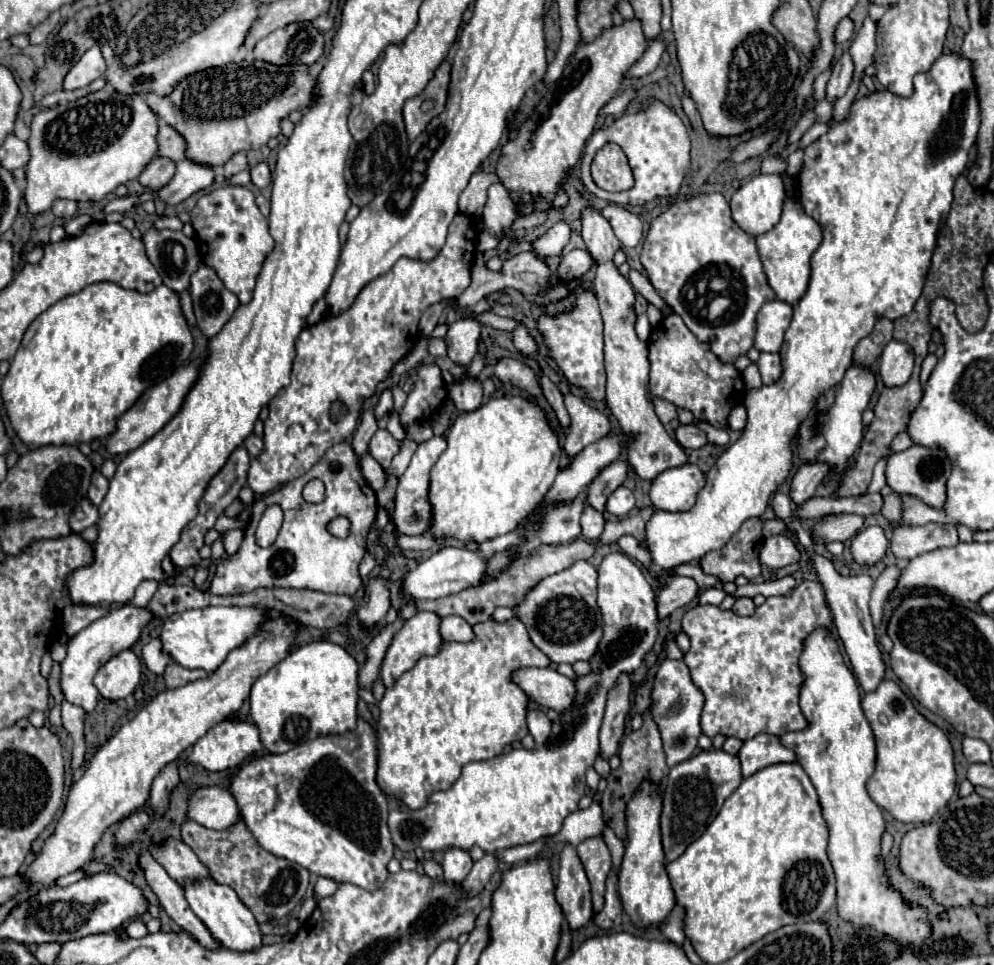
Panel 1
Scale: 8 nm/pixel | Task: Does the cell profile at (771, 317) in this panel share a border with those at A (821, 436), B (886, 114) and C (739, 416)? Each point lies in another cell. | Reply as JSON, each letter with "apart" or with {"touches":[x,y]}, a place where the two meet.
{"A":"apart","B":{"touches":[786,329]},"C":"apart"}

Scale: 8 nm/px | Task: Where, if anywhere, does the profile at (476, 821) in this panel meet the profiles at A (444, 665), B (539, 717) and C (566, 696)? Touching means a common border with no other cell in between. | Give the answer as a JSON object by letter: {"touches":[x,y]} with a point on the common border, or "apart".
{"A":{"touches":[454,781]},"B":{"touches":[547,738]},"C":{"touches":[575,697]}}

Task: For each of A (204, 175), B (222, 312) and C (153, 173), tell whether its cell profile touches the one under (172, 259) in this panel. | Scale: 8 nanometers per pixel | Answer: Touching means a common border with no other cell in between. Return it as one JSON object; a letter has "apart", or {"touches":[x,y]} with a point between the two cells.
{"A":"apart","B":{"touches":[191,274]},"C":"apart"}

